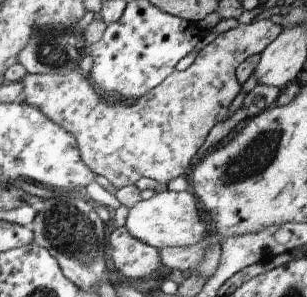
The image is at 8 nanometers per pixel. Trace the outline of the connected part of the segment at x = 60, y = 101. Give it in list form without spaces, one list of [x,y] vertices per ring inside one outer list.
[[[260,19],[250,24],[238,24],[236,28],[219,34],[214,41],[198,52],[194,63],[187,69],[173,71],[158,87],[134,102],[116,100],[108,104],[92,81],[86,79],[80,70],[72,71],[68,75],[27,74],[21,81],[24,86],[20,96],[24,97],[22,103],[37,107],[54,120],[54,123],[75,136],[80,146],[82,159],[90,171],[106,177],[114,187],[136,185],[140,177],[150,177],[162,187],[182,173],[187,173],[188,163],[204,145],[210,129],[216,123],[224,122],[232,117],[233,113],[228,113],[229,107],[240,91],[240,85],[234,75],[236,67],[244,59],[252,55],[260,55],[266,46],[269,46],[282,33],[283,29],[280,24],[277,25],[267,19]]]

